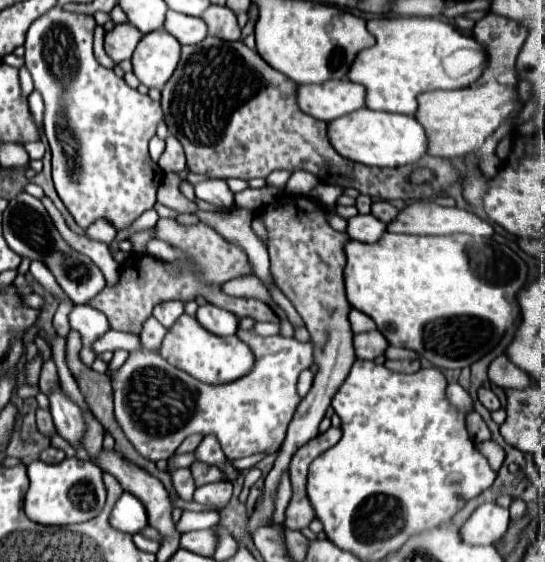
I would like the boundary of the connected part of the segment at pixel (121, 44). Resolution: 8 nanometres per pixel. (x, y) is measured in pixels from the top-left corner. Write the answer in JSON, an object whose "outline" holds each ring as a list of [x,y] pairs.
{"outline":[[[129,23],[115,25],[111,31],[105,33],[105,51],[115,63],[121,63],[125,59],[131,59],[141,37],[143,35],[139,33],[139,29]]]}

